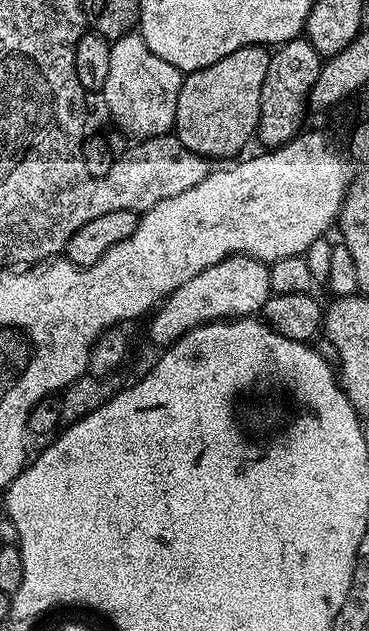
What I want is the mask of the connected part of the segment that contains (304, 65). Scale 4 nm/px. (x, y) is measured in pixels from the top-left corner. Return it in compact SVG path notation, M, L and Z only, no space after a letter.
M302 36L279 45L270 54L270 58L270 66L267 67L262 86L256 135L266 148L280 147L301 131L302 118L307 109L307 98L312 92L323 64L320 52Z

